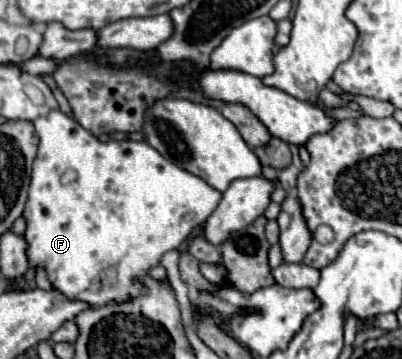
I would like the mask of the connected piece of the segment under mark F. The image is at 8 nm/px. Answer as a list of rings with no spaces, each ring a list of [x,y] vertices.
[[[51,110],[47,116],[37,118],[35,120],[35,132],[37,132],[37,138],[39,138],[39,152],[37,152],[35,162],[33,162],[29,198],[27,198],[27,206],[25,206],[25,212],[23,212],[23,216],[27,220],[25,238],[27,238],[27,244],[29,244],[29,250],[27,250],[29,264],[31,266],[45,266],[53,288],[57,288],[59,292],[63,292],[71,300],[85,300],[93,308],[105,306],[109,302],[123,302],[123,300],[129,300],[133,296],[143,294],[145,288],[137,282],[137,278],[145,276],[149,268],[159,264],[159,258],[165,252],[179,248],[185,242],[185,238],[189,236],[189,232],[209,218],[209,214],[217,208],[217,204],[223,196],[219,190],[213,190],[205,180],[197,178],[195,174],[189,174],[187,170],[181,170],[179,166],[173,166],[157,150],[153,150],[147,142],[133,142],[133,140],[99,142],[93,134],[89,134],[85,128],[81,128],[79,122],[65,116],[61,110]]]

